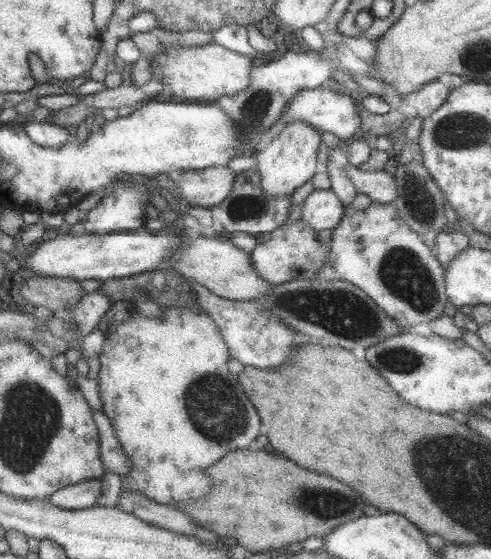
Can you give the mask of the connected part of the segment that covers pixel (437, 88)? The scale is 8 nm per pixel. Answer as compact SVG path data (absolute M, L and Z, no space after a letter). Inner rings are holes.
M433 80L427 84L423 84L416 92L411 92L405 96L401 96L405 100L405 104L411 104L415 108L415 112L421 116L431 115L437 110L449 95L449 88Z

